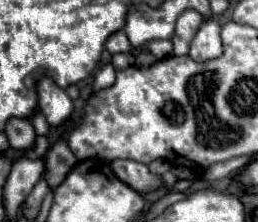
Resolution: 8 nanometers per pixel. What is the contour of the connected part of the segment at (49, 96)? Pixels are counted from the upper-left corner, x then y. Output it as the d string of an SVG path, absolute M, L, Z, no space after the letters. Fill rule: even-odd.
M43 77L37 85L37 93L39 93L39 109L47 117L49 125L59 125L71 115L73 101L65 93L65 89L61 89L53 79Z

